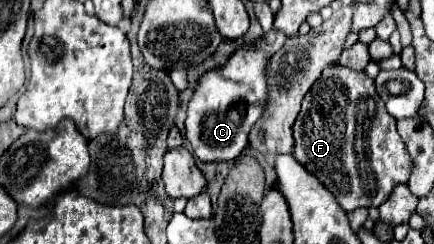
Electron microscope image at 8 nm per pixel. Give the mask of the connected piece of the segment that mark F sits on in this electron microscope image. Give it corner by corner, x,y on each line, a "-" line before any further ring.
330,65
330,67
326,67
324,71
322,71
322,75
320,75
320,79
312,85
312,89
306,93
306,97
304,97
304,101
302,101
302,111
298,113
298,119
296,119
296,123
294,123
294,157
296,157
296,161
300,163
300,165
304,165
308,171
312,171
322,183
324,183
324,187
336,197
336,201
338,201
338,205
346,211
346,213
350,213
350,211
354,211
354,209
360,209
360,207
366,207
366,209
370,209
370,207
380,207
380,205
384,205
386,201
388,201
388,195
392,193
392,189
396,187
396,183
408,183
408,175
412,175
412,161
408,159
408,149
404,147
404,141
400,139
400,135
398,135
398,131
396,131
396,119
392,117
392,115
388,115
388,111
386,111
386,107
384,107
384,101
380,99
380,95
378,95
378,91
376,91
376,85
372,83
372,79
362,71
362,73
358,73
358,71
352,71
352,69
348,69
348,67
340,67
340,65

